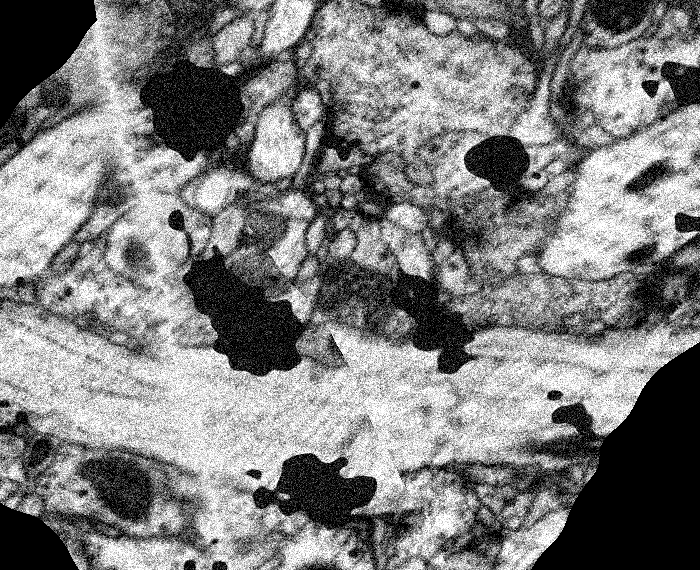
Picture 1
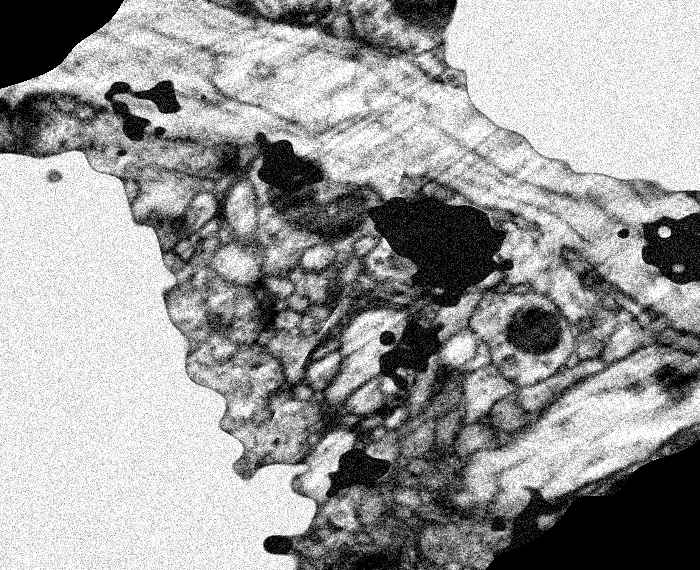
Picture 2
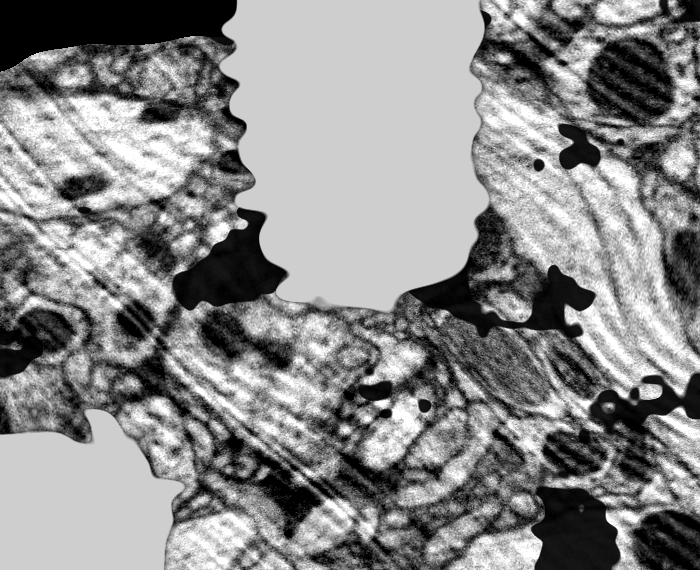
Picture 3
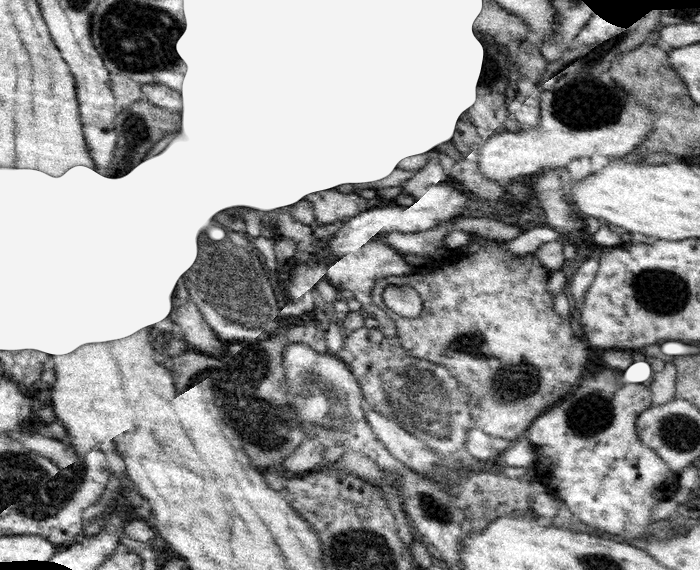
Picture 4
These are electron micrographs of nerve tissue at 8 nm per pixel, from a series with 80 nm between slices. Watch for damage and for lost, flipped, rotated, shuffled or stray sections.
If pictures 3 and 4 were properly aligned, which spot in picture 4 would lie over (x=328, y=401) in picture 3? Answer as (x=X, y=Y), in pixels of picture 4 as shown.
(x=445, y=273)

